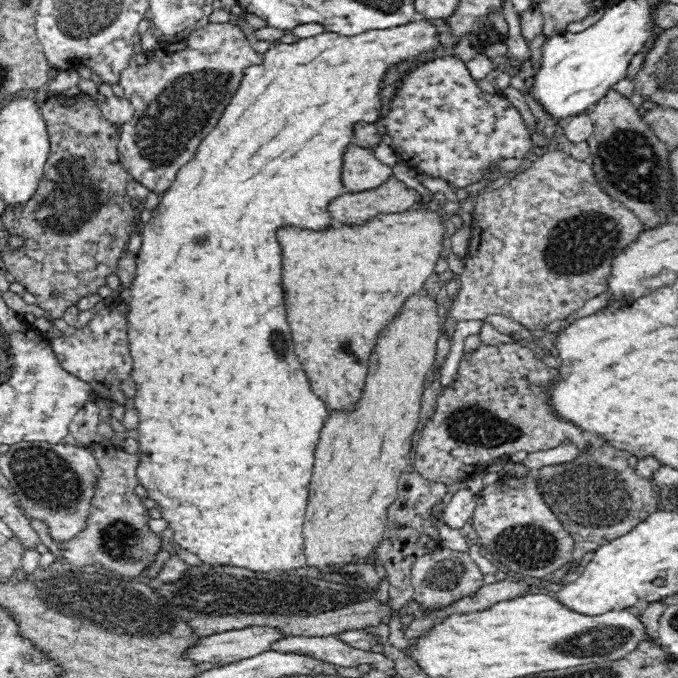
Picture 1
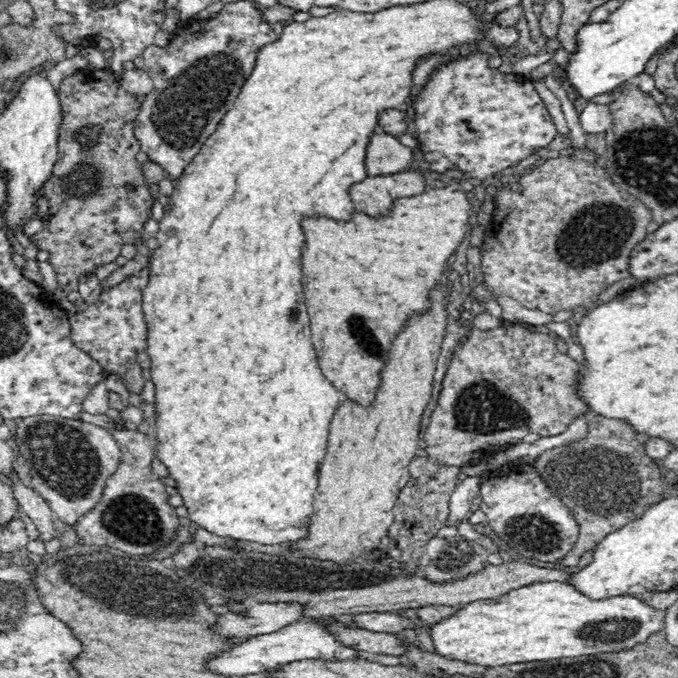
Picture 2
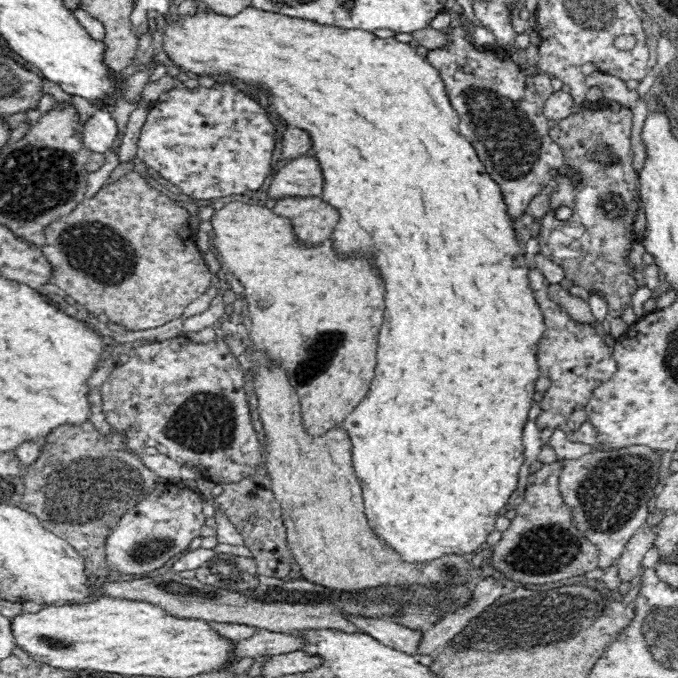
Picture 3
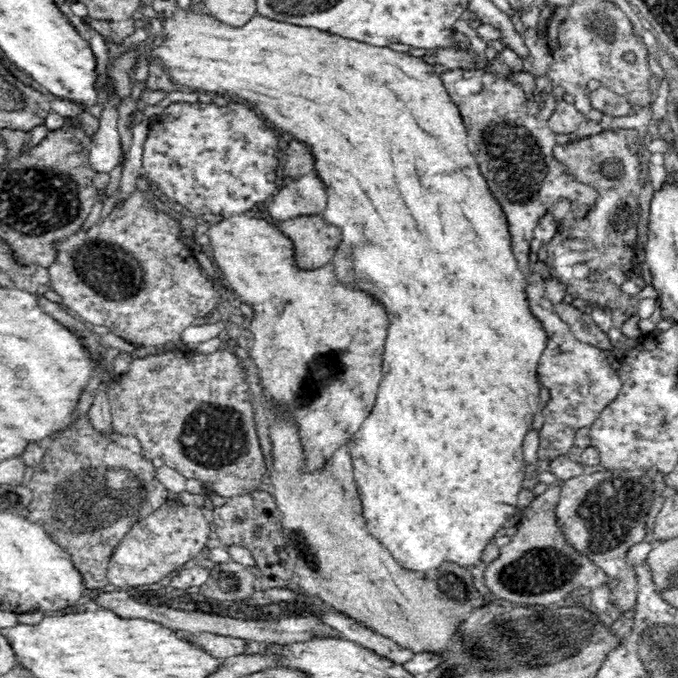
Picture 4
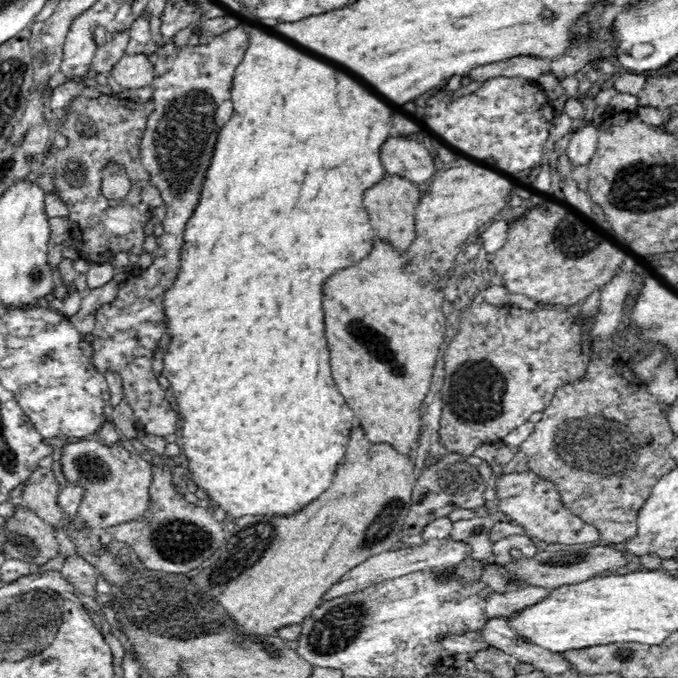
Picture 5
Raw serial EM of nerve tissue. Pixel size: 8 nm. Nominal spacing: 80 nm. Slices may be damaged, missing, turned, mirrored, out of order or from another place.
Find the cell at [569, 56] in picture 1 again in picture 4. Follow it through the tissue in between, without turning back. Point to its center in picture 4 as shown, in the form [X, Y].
[26, 26]

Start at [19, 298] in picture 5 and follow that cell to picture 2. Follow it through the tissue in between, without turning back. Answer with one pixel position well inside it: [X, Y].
[27, 133]

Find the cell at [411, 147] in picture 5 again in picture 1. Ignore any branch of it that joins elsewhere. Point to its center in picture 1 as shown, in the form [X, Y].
[361, 171]

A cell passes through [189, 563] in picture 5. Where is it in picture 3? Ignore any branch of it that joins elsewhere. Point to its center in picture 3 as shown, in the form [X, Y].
[541, 546]

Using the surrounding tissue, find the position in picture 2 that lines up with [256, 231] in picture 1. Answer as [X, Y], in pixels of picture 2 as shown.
[271, 209]

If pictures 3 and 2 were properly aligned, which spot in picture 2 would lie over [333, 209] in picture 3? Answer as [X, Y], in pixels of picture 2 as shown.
[359, 190]

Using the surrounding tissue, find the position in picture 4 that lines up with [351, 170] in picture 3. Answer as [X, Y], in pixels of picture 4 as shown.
[359, 185]

